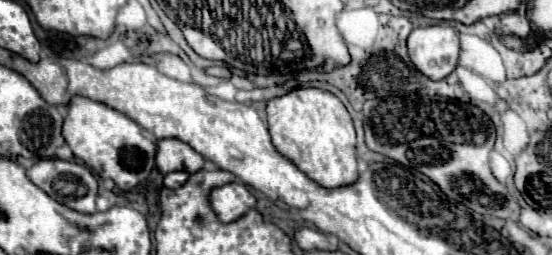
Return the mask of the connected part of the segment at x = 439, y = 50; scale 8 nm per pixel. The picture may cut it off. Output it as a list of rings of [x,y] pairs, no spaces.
[[[448,24],[416,28],[408,38],[410,60],[430,80],[446,78],[458,64],[458,32]]]

